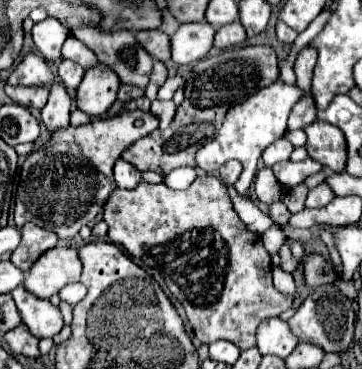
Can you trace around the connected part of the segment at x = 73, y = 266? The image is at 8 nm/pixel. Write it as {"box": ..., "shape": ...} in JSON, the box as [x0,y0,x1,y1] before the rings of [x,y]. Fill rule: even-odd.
{"box":[24,248,82,298],"shape":[[[52,248],[46,250],[24,276],[24,288],[38,296],[50,298],[58,294],[62,286],[78,282],[82,264],[74,248]]]}

